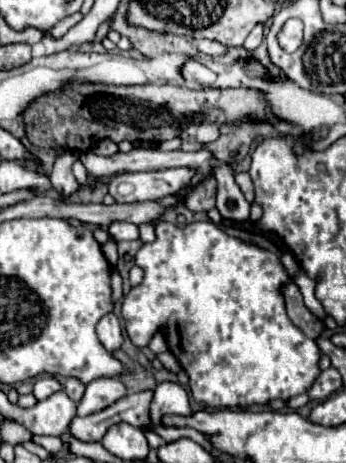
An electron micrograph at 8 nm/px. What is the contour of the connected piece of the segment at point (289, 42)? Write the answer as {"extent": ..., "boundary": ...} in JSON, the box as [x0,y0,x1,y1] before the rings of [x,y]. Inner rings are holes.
{"extent":[279,18,303,52],"boundary":[[[290,18],[279,32],[279,44],[287,52],[295,52],[303,42],[303,24],[297,18]]]}

